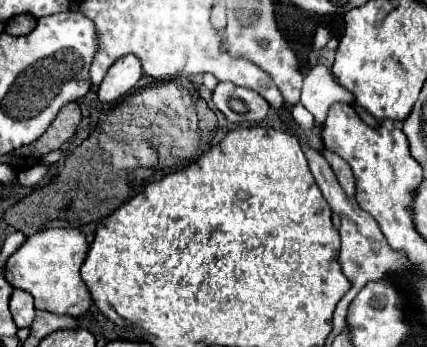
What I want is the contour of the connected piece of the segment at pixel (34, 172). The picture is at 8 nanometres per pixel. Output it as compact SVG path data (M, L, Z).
M35 164L35 166L19 172L19 174L17 174L17 182L19 182L21 186L31 188L31 186L37 186L37 184L43 180L45 174L47 174L47 168L41 166L41 164Z

